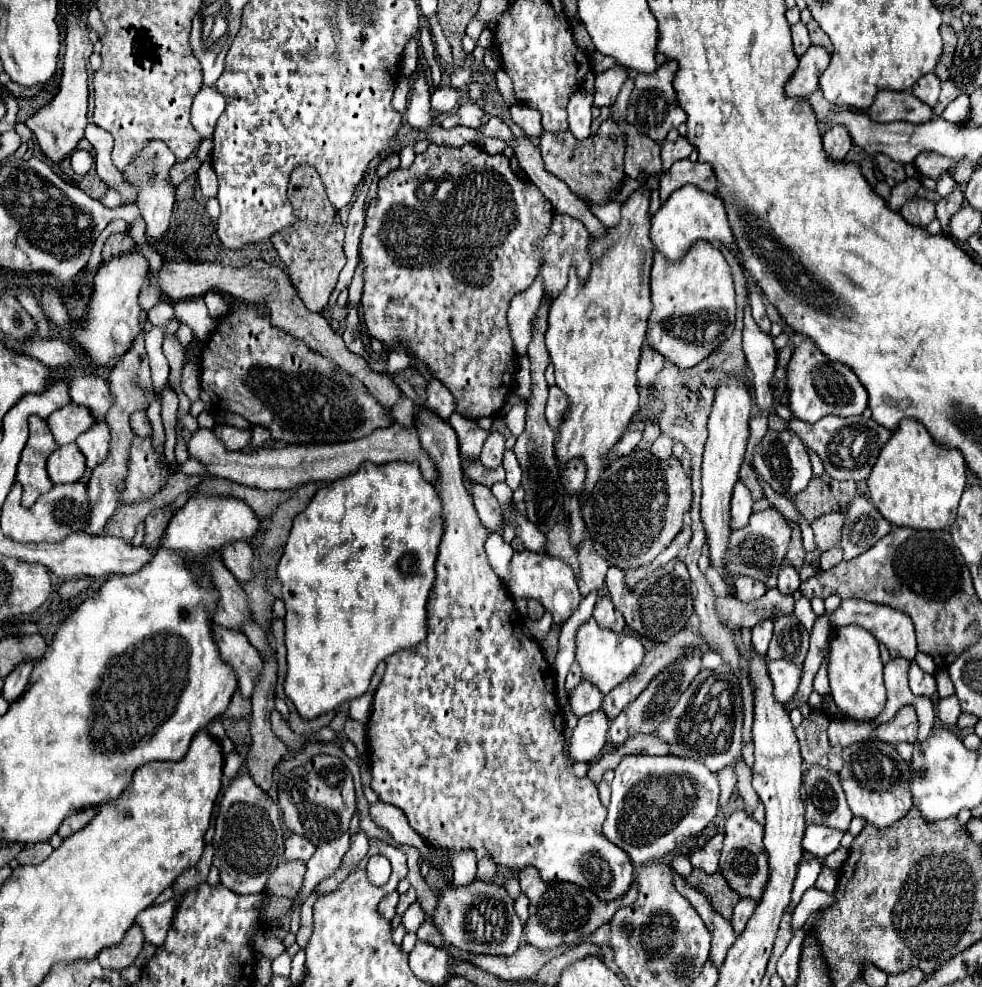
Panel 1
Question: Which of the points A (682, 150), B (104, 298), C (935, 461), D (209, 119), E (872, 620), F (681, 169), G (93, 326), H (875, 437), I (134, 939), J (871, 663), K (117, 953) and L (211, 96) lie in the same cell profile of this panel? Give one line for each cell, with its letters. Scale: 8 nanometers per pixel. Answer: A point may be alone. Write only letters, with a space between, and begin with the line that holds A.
A
B G
C
D L
E
F
H
I K
J

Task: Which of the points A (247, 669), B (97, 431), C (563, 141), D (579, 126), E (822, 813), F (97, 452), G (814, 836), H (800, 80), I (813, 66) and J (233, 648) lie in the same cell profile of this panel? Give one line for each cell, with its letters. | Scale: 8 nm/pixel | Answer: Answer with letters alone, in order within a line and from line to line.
A J
B F
C
D
E
G
H I

